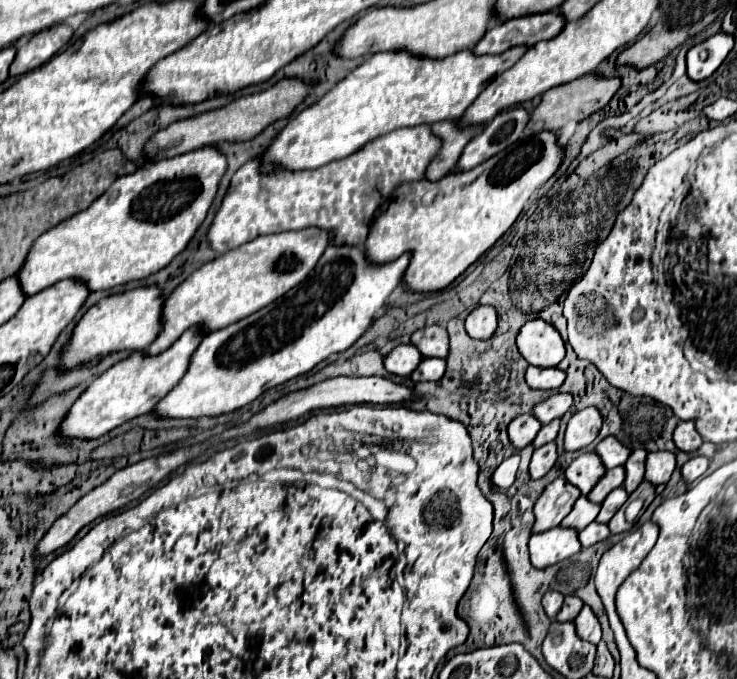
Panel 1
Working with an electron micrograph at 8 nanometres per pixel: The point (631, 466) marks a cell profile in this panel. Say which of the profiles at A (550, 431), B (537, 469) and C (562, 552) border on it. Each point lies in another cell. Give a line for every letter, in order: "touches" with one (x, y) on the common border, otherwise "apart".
A: apart
B: apart
C: apart

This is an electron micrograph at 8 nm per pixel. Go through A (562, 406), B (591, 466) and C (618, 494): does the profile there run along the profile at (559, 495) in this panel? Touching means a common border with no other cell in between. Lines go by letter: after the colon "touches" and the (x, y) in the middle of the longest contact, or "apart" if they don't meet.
A: apart
B: touches (572, 484)
C: apart

